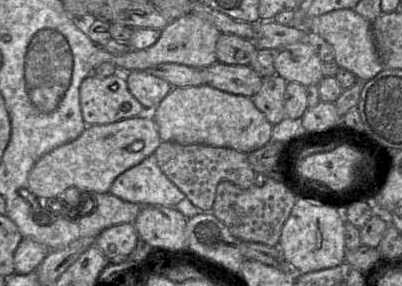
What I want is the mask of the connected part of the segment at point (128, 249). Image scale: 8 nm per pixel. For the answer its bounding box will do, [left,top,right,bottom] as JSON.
[95,223,139,263]

